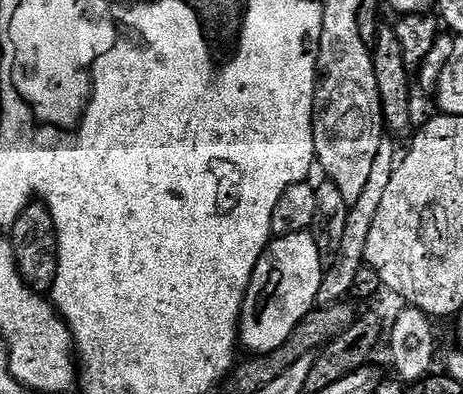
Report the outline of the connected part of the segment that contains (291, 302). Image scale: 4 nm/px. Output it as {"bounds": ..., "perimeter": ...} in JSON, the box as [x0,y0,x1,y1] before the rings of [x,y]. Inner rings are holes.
{"bounds":[239,231,325,354],"perimeter":[[[310,231],[301,234],[289,234],[272,239],[263,251],[263,256],[251,275],[251,284],[247,288],[247,296],[243,300],[243,312],[239,316],[239,339],[242,347],[248,348],[248,353],[262,354],[277,350],[297,330],[297,326],[316,307],[315,299],[321,290],[325,271],[321,266],[321,257],[317,250],[317,243]]]}

